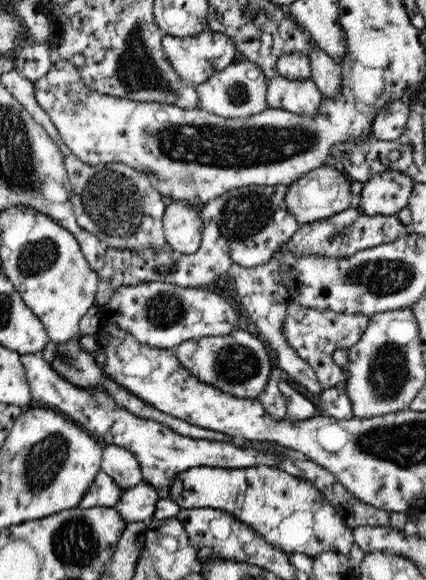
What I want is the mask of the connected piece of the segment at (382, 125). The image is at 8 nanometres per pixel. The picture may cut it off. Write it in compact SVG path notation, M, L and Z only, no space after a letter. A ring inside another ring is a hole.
M389 100L376 115L372 115L371 134L381 141L396 141L404 135L410 117L409 106L401 100Z

